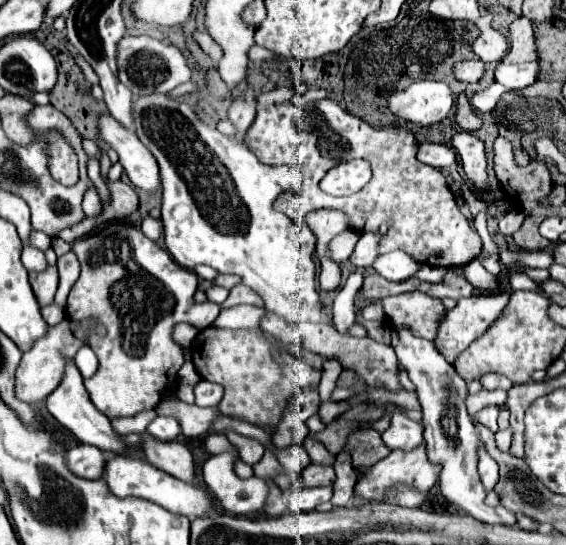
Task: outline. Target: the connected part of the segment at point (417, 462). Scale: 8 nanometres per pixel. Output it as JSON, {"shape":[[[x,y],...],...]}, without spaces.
{"shape":[[[419,446],[415,450],[393,450],[387,458],[379,460],[377,464],[371,466],[371,470],[367,470],[367,474],[363,474],[357,484],[355,484],[355,494],[359,494],[361,498],[367,498],[367,500],[377,500],[377,498],[383,498],[383,490],[393,486],[393,484],[413,484],[417,486],[419,490],[431,490],[437,480],[439,480],[439,466],[435,466],[435,462],[431,462],[427,458],[427,446]]]}

